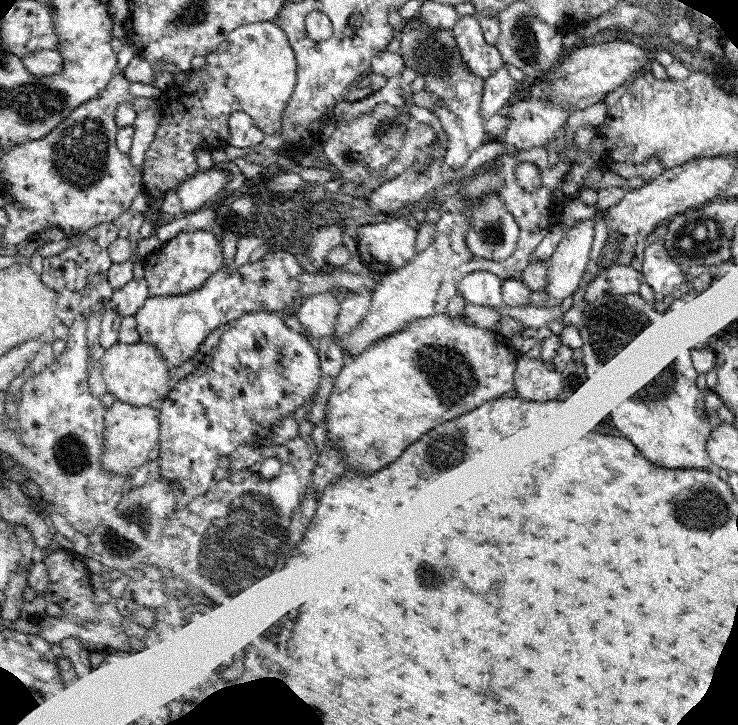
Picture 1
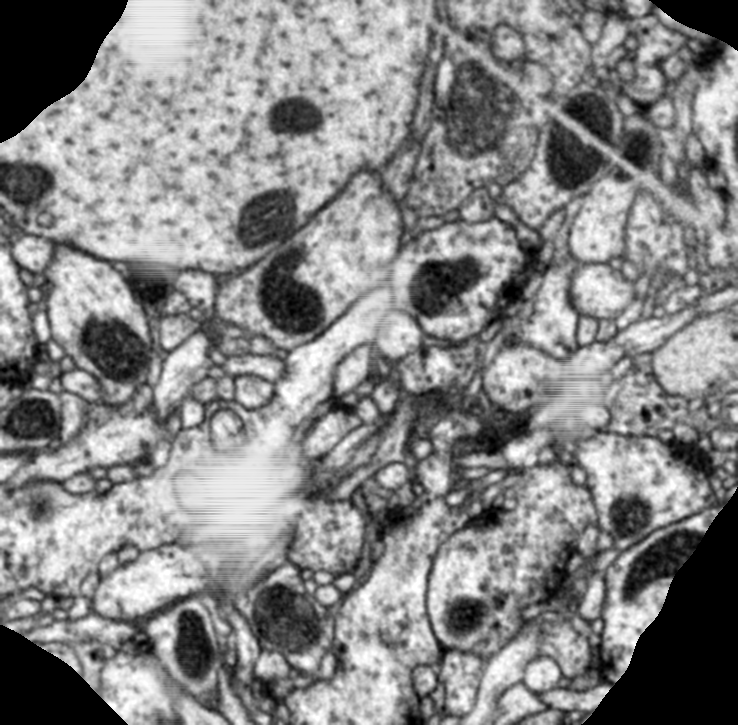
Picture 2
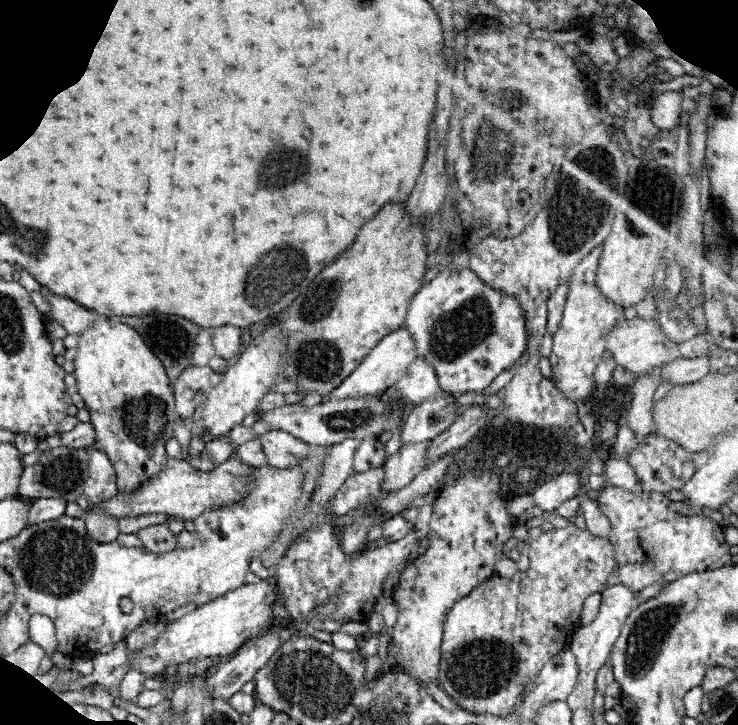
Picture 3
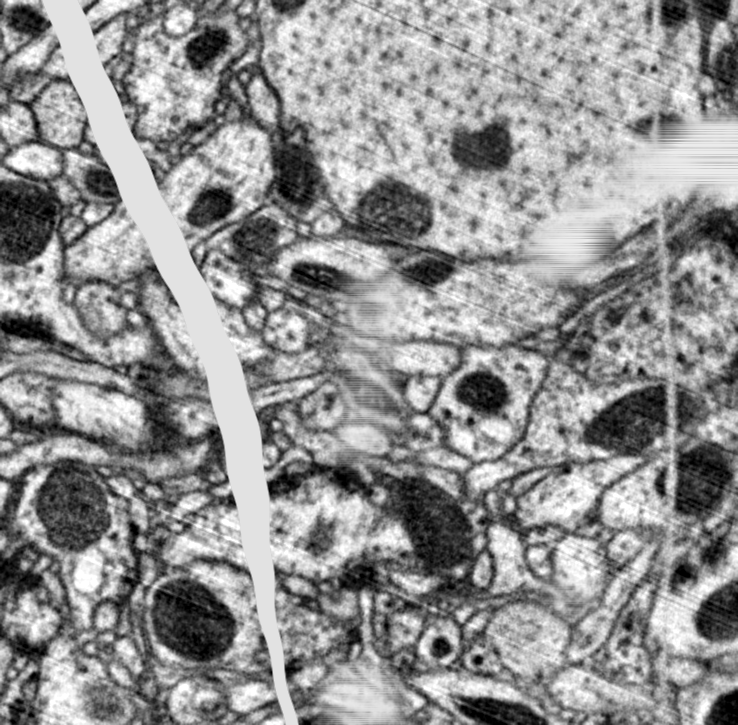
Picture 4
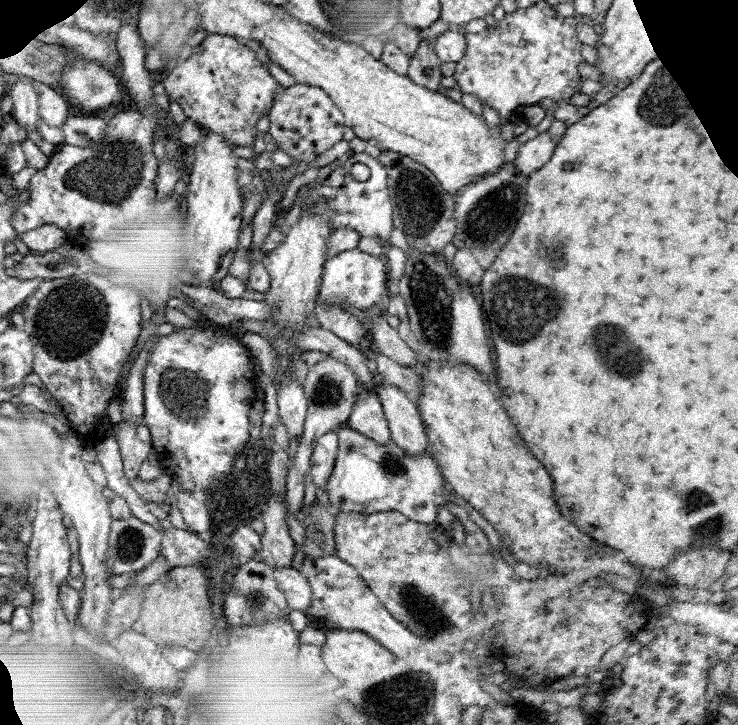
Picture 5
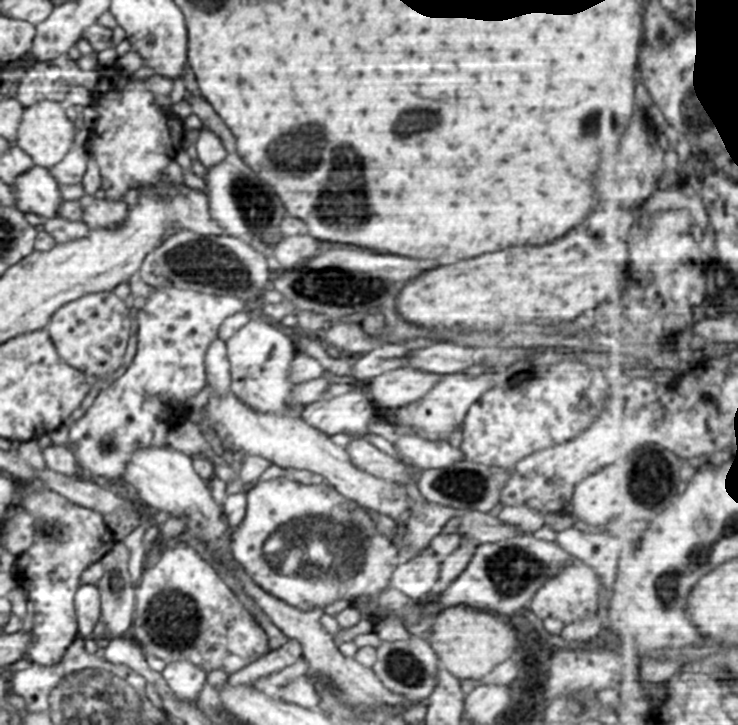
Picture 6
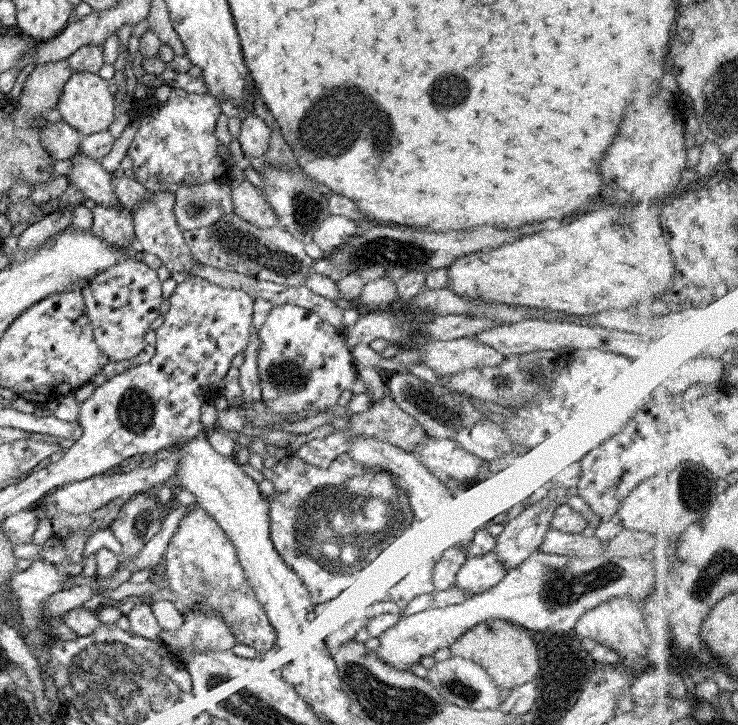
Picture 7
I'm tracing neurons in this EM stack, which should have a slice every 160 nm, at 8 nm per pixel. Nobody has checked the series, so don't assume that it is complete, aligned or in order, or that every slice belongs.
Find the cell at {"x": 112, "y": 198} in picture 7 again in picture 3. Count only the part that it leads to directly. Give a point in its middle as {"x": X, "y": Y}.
{"x": 4, "y": 519}

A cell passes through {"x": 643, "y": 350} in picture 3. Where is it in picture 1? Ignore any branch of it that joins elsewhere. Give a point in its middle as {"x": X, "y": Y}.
{"x": 138, "y": 374}

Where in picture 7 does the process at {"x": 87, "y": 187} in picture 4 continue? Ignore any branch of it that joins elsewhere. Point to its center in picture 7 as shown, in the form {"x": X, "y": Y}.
{"x": 155, "y": 228}

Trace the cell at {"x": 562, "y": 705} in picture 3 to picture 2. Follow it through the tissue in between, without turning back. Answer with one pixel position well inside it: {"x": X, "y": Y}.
{"x": 542, "y": 674}

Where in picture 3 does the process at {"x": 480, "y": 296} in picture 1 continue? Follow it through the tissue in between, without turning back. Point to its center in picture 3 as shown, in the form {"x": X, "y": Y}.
{"x": 283, "y": 449}

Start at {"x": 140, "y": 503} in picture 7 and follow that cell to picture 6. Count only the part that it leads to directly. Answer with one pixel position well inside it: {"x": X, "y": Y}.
{"x": 118, "y": 598}

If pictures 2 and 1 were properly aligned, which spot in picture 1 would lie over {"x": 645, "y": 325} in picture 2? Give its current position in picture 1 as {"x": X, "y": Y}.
{"x": 71, "y": 343}

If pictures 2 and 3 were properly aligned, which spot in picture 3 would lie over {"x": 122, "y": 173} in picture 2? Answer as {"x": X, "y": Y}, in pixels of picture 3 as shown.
{"x": 137, "y": 231}

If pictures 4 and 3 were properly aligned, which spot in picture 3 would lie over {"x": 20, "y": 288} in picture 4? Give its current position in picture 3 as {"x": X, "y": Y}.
{"x": 113, "y": 595}

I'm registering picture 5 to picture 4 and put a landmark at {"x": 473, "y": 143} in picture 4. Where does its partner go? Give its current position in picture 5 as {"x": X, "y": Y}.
{"x": 605, "y": 353}

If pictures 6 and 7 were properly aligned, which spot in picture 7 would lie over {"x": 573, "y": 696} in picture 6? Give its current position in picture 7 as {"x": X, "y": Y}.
{"x": 607, "y": 711}

